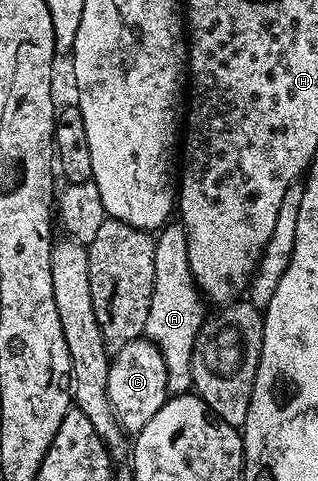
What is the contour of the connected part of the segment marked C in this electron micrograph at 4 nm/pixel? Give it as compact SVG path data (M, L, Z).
M147 339L131 341L126 347L115 350L108 363L107 394L118 423L125 434L135 435L158 415L158 407L167 403L170 396L167 387L166 359L154 342Z

